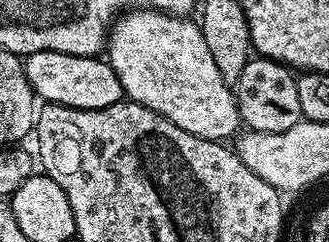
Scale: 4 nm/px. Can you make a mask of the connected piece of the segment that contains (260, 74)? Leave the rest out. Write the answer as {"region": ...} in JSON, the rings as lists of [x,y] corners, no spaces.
{"region":[[[252,57],[241,72],[241,80],[234,83],[235,103],[239,105],[239,117],[247,130],[272,134],[293,128],[303,118],[297,96],[296,75],[286,66],[271,58]]]}

